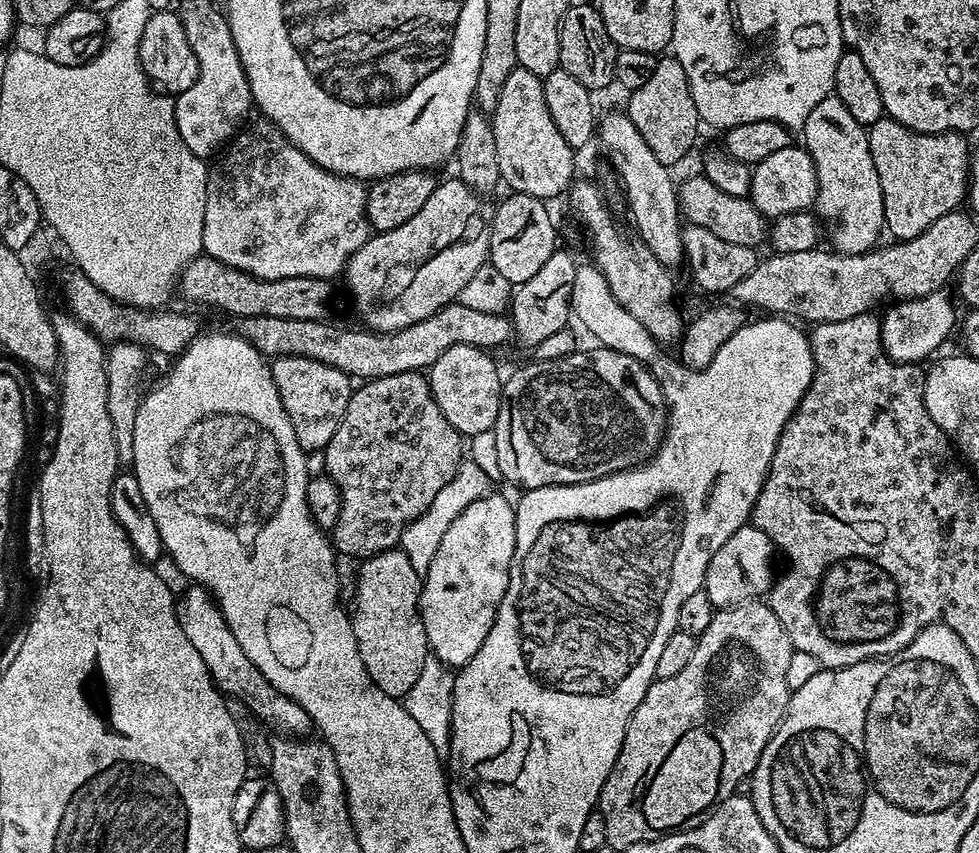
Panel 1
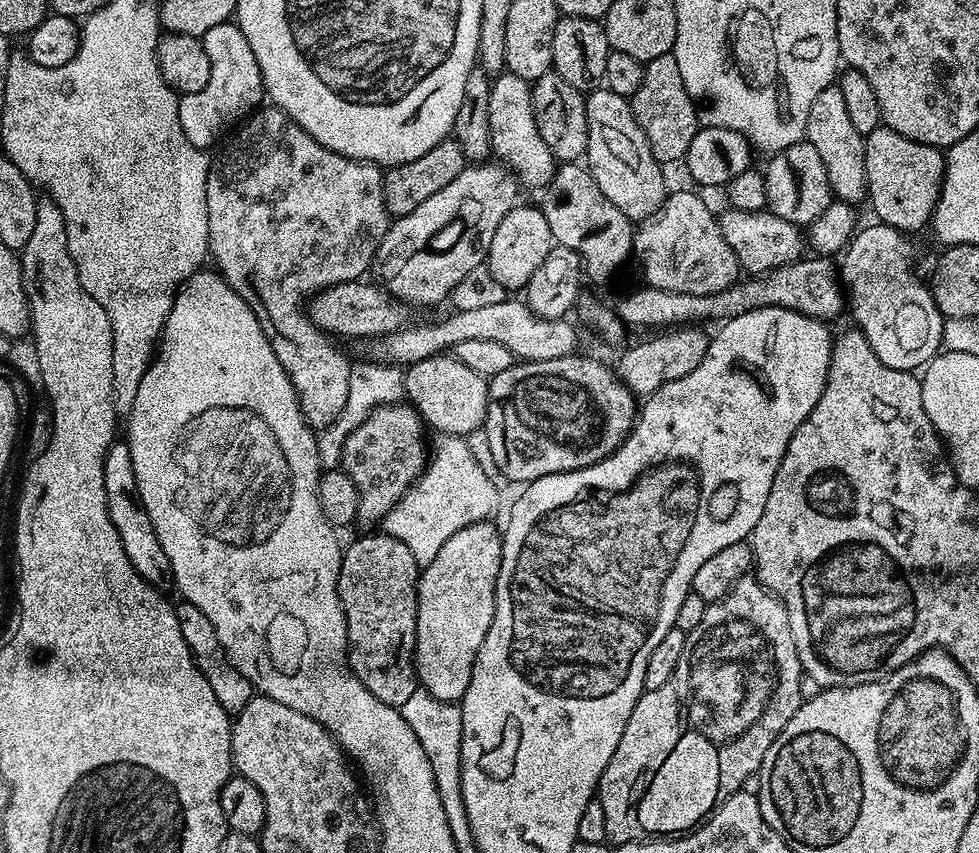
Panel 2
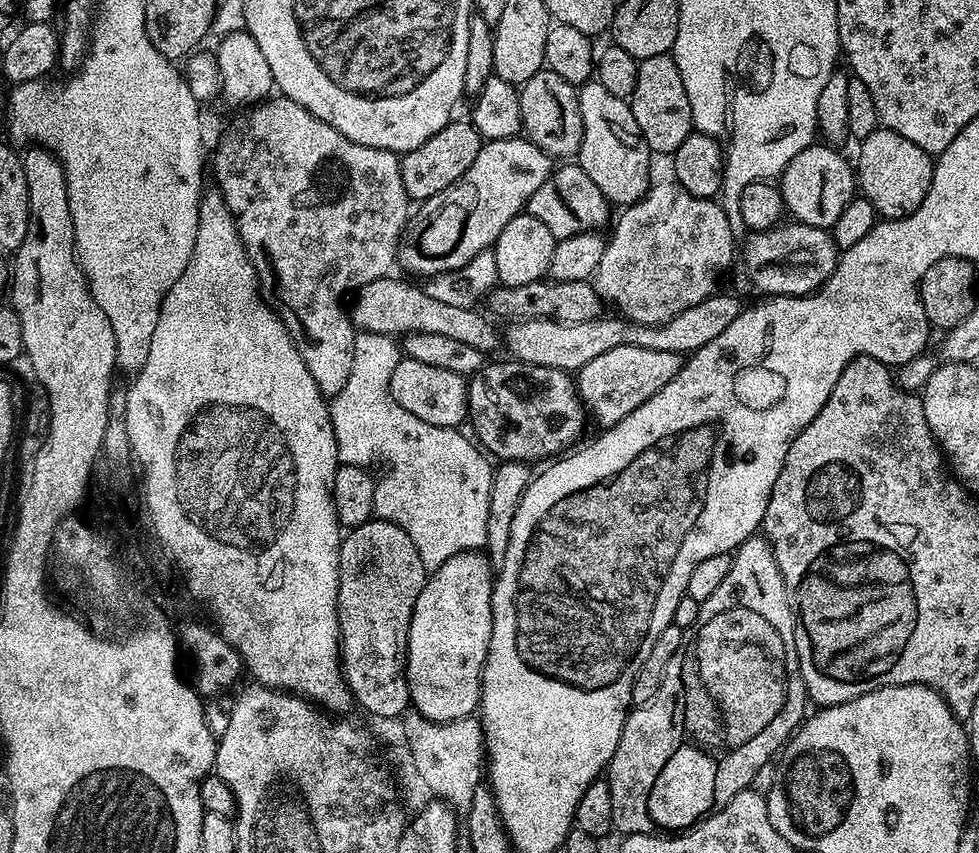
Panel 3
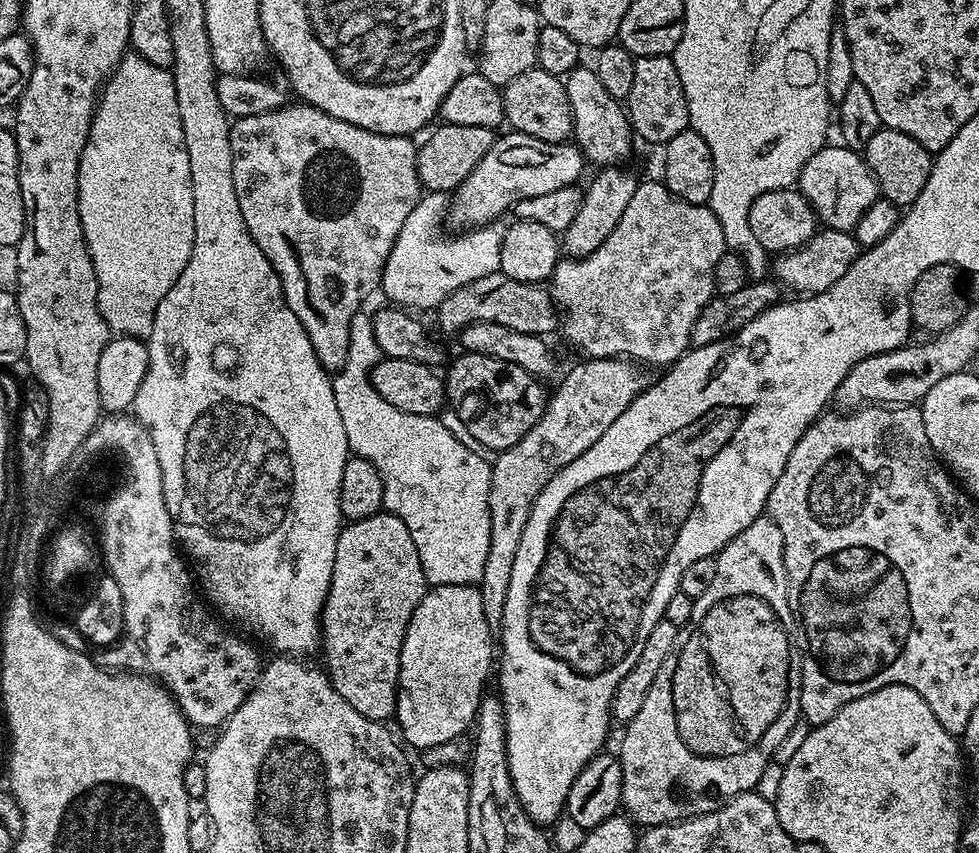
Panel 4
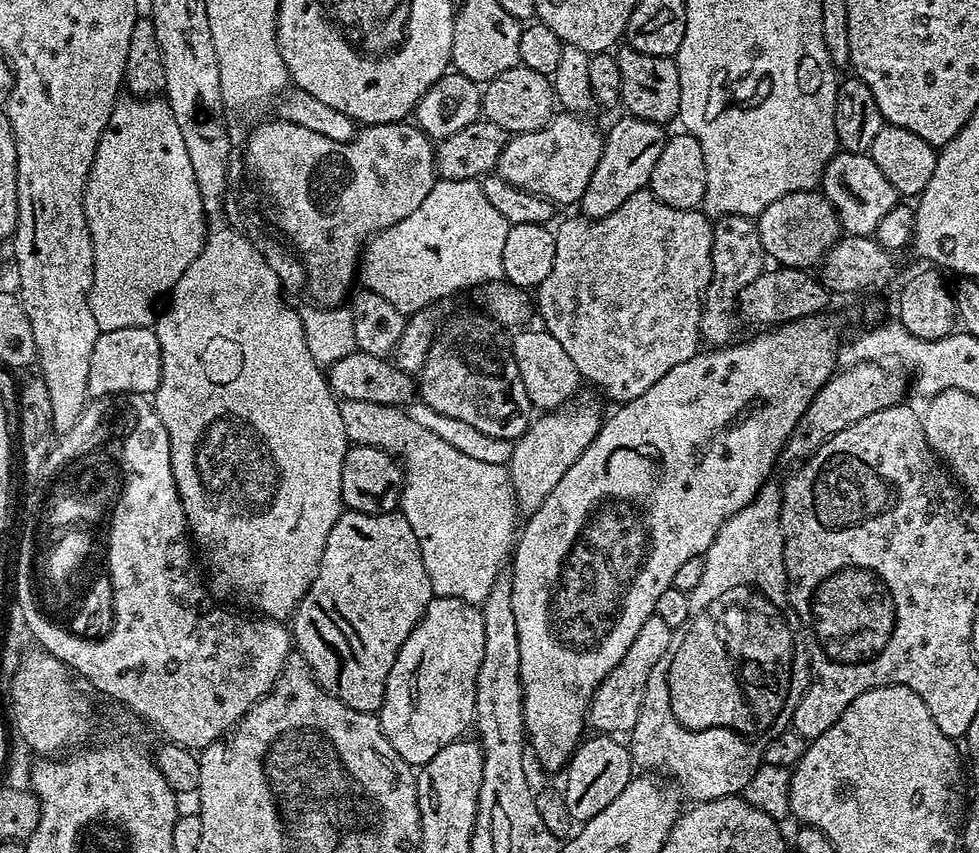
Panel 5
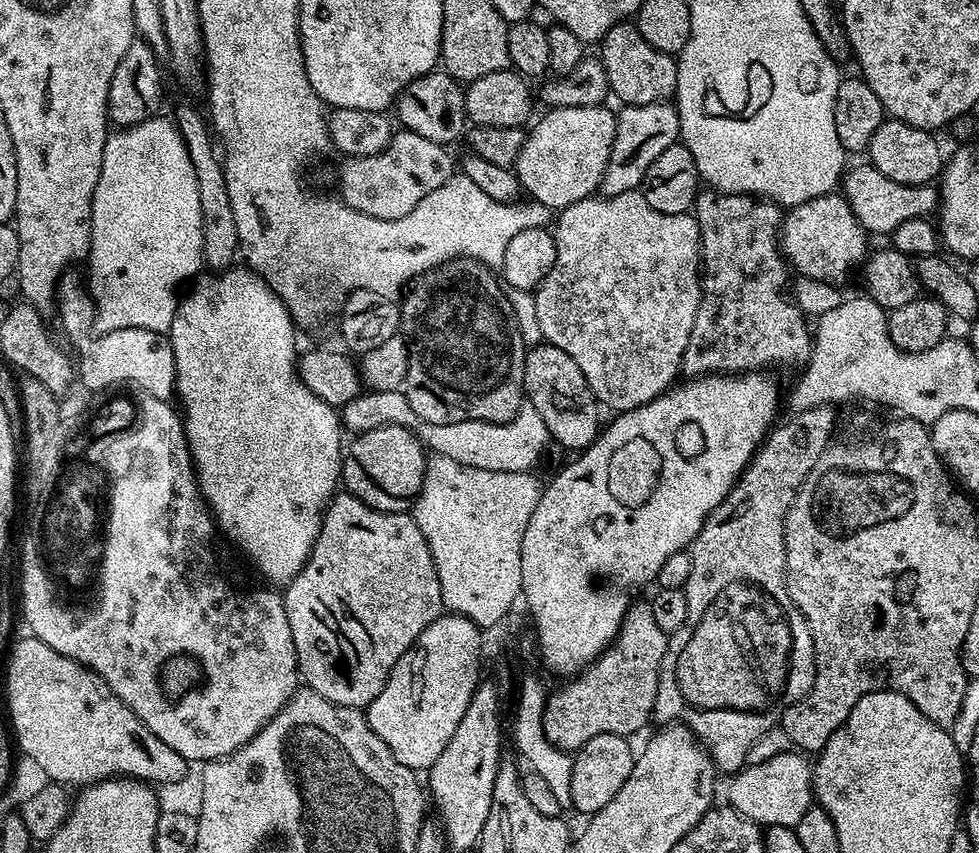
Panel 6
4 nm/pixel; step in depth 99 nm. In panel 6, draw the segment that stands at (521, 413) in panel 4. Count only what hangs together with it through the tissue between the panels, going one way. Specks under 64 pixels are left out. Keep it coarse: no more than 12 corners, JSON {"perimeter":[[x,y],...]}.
{"perimeter":[[448,260],[399,301],[402,391],[427,424],[501,424],[526,345],[489,265]]}

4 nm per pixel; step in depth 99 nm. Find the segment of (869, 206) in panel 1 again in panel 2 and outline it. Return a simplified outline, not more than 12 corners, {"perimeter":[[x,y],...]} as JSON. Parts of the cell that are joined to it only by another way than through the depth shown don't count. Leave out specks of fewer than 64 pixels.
{"perimeter":[[839,83],[814,98],[806,142],[840,202],[868,191],[866,137],[850,122]]}

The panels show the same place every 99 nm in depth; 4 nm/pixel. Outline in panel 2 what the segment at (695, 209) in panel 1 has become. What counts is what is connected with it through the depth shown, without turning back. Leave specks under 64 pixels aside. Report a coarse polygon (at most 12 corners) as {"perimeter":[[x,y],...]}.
{"perimeter":[[729,207],[720,229],[745,273],[805,255],[805,233],[767,210]]}

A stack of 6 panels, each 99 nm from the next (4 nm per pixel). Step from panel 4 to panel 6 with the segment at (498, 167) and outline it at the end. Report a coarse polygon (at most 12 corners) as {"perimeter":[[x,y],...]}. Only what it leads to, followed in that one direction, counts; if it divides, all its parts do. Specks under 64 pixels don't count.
{"perimeter":[[608,106],[548,108],[514,165],[549,210],[589,199],[614,146]]}

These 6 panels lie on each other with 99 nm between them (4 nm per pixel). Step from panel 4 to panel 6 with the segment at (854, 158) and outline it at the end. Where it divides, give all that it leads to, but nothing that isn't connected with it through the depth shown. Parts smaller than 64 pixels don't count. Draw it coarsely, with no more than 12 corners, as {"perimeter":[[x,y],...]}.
{"perimeter":[[863,163],[842,195],[865,232],[890,234],[937,211],[932,184],[902,186]]}

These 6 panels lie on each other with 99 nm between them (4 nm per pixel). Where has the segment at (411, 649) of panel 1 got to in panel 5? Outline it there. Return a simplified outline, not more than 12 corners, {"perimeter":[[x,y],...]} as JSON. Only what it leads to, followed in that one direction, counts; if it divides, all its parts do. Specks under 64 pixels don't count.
{"perimeter":[[351,510],[290,617],[313,678],[379,713],[433,599],[399,511]]}

